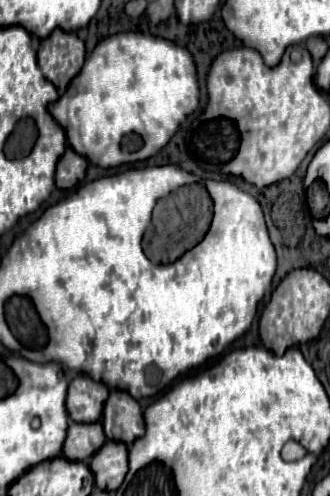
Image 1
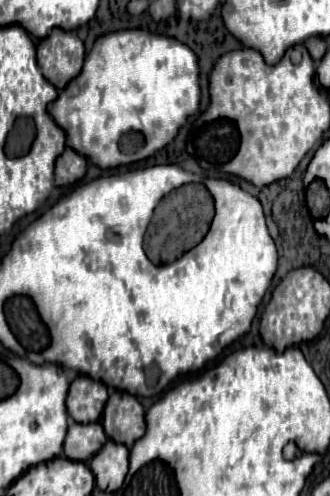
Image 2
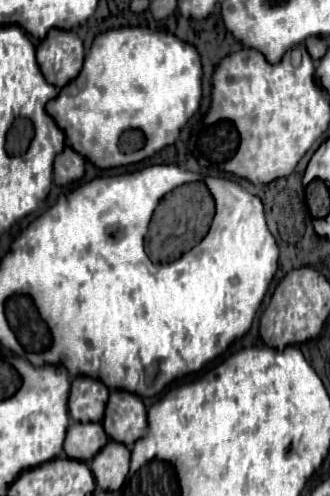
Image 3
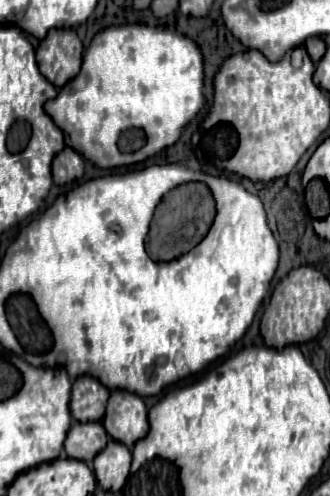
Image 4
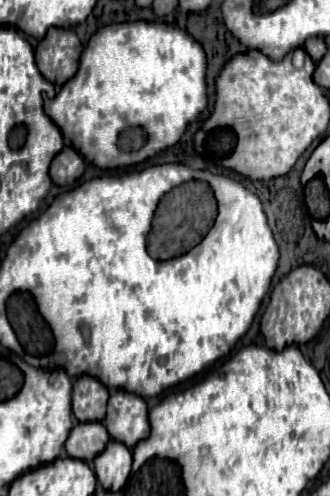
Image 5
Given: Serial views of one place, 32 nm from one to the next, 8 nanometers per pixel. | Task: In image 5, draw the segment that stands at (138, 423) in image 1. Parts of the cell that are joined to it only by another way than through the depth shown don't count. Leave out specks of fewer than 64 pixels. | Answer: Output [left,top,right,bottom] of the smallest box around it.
[102,390,150,448]

